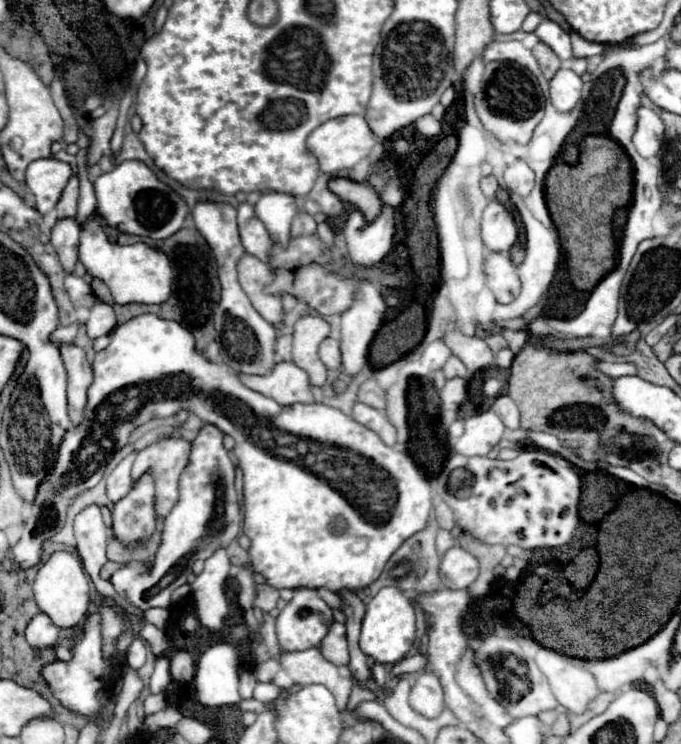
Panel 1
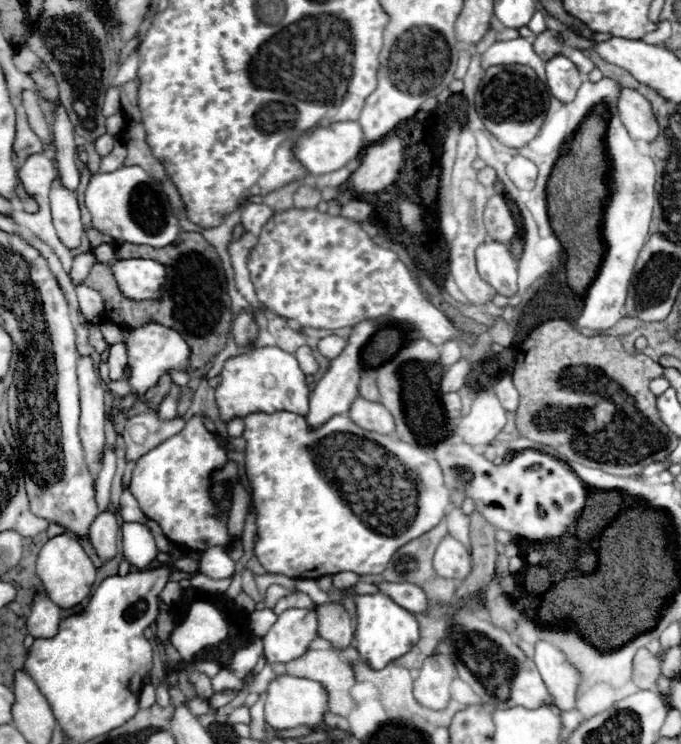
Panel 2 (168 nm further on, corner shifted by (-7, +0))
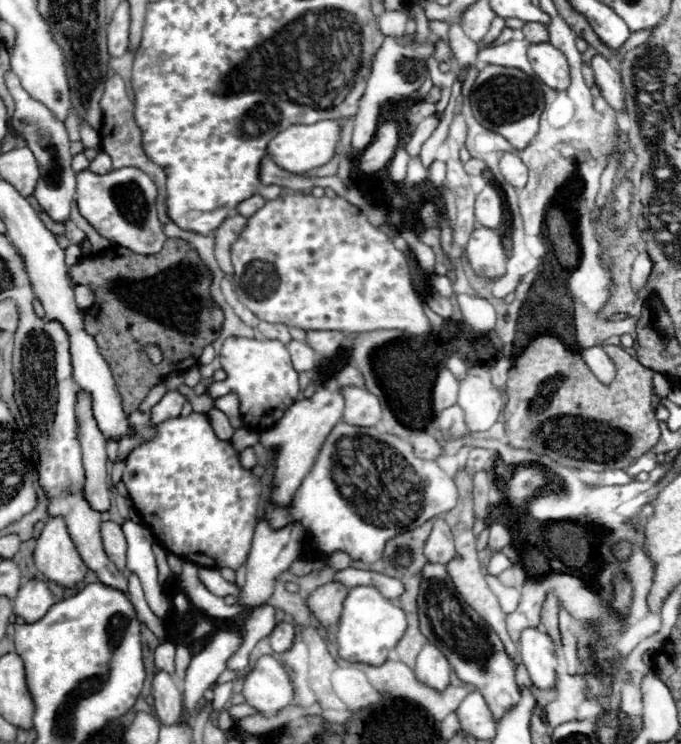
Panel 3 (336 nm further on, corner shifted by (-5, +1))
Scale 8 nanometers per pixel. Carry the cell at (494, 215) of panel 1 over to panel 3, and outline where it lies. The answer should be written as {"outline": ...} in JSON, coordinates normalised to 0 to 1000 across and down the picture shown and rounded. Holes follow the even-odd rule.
{"outline":[[[715,249],[698,270],[698,292],[709,305],[730,308],[739,300],[739,273],[733,254],[727,249]]]}

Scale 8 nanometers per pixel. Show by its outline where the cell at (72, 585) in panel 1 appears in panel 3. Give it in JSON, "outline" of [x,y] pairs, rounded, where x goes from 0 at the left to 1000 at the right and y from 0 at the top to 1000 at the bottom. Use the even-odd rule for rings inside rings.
{"outline":[[[93,695],[66,700],[51,735],[51,759],[69,778],[93,789],[107,789],[125,776],[128,759],[116,749]]]}

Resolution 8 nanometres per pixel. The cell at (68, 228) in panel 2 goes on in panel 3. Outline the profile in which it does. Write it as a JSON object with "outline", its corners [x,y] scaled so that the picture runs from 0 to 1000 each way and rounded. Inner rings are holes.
{"outline":[[[13,95],[7,101],[7,114],[22,136],[22,152],[16,157],[16,173],[22,176],[22,181],[28,181],[37,195],[48,203],[54,222],[57,222],[57,233],[60,241],[54,243],[54,254],[51,254],[51,267],[57,270],[57,276],[63,278],[63,284],[81,294],[81,297],[98,297],[101,292],[101,281],[104,281],[104,270],[110,265],[110,230],[104,227],[104,203],[101,203],[101,181],[95,173],[93,163],[84,163],[84,157],[78,157],[78,152],[60,141],[57,136],[51,136],[28,112],[25,101],[19,95]]]}

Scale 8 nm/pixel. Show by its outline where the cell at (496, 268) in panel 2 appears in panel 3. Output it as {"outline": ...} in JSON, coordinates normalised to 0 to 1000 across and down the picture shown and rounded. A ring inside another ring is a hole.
{"outline":[[[700,305],[686,324],[683,343],[692,362],[706,372],[730,375],[742,367],[744,345],[736,329],[736,319],[727,308]]]}

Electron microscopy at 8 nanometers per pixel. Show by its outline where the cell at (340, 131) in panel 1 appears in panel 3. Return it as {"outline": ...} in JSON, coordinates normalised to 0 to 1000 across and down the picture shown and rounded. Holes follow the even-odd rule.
{"outline":[[[468,163],[460,168],[427,168],[424,173],[407,179],[395,195],[392,195],[392,208],[419,230],[424,233],[436,233],[445,235],[451,230],[460,230],[471,222],[477,222],[480,216],[486,216],[486,211],[492,208],[492,198],[498,190],[498,179],[501,171],[492,163]]]}

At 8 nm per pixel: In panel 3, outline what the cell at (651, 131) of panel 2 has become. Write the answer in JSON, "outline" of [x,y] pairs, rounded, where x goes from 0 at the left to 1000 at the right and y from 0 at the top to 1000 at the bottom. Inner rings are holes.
{"outline":[[[871,74],[868,93],[874,98],[874,114],[880,117],[885,133],[906,149],[918,147],[918,122],[912,101],[897,90],[897,85],[885,74]]]}

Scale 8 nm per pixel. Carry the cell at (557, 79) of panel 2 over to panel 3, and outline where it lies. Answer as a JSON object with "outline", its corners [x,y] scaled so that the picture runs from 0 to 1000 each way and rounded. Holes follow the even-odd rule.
{"outline":[[[783,58],[774,66],[774,77],[786,101],[809,120],[836,117],[836,87],[830,74],[806,58]]]}

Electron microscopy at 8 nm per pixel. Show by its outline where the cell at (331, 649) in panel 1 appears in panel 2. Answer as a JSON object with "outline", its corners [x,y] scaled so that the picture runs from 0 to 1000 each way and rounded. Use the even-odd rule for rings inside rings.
{"outline":[[[498,809],[465,815],[468,828],[468,855],[486,863],[495,871],[512,871],[521,858],[521,841],[510,825],[510,820]]]}

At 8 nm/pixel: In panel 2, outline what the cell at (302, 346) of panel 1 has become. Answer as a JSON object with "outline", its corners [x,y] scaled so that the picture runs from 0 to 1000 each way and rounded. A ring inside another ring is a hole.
{"outline":[[[442,465],[436,473],[433,473],[439,489],[442,489],[442,497],[451,503],[451,505],[460,505],[465,497],[468,497],[468,489],[460,478],[460,470],[454,465]]]}

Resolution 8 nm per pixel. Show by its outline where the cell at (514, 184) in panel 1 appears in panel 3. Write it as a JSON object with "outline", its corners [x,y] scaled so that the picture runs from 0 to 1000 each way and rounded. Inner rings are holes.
{"outline":[[[742,206],[733,216],[733,227],[739,233],[739,238],[753,249],[753,251],[768,251],[774,243],[771,235],[771,224],[768,216],[756,208],[756,206]]]}

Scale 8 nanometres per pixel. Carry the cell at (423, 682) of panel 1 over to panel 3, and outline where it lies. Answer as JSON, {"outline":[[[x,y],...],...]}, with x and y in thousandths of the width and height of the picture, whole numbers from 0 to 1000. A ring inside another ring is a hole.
{"outline":[[[627,864],[612,883],[609,905],[612,905],[615,915],[648,929],[659,921],[662,894],[659,894],[656,883],[636,864]]]}

